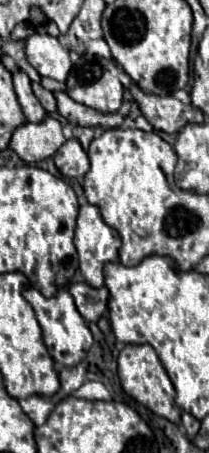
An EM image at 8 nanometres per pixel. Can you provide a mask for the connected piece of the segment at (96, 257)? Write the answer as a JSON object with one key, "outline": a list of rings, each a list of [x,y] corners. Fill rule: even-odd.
{"outline":[[[83,205],[79,209],[75,247],[79,251],[79,271],[85,281],[95,289],[103,287],[103,267],[105,263],[117,261],[121,239],[109,225],[105,225],[99,209],[93,205]]]}

